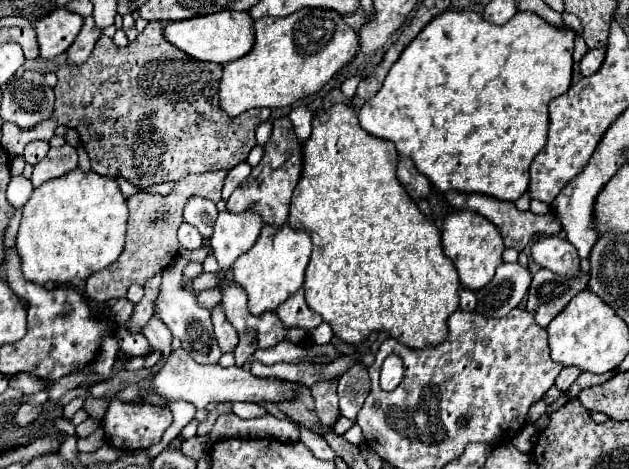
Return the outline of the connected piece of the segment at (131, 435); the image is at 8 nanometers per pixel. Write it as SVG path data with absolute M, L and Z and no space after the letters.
M112 402L102 420L108 442L120 450L138 450L158 444L170 424L172 412L168 408L124 402Z

